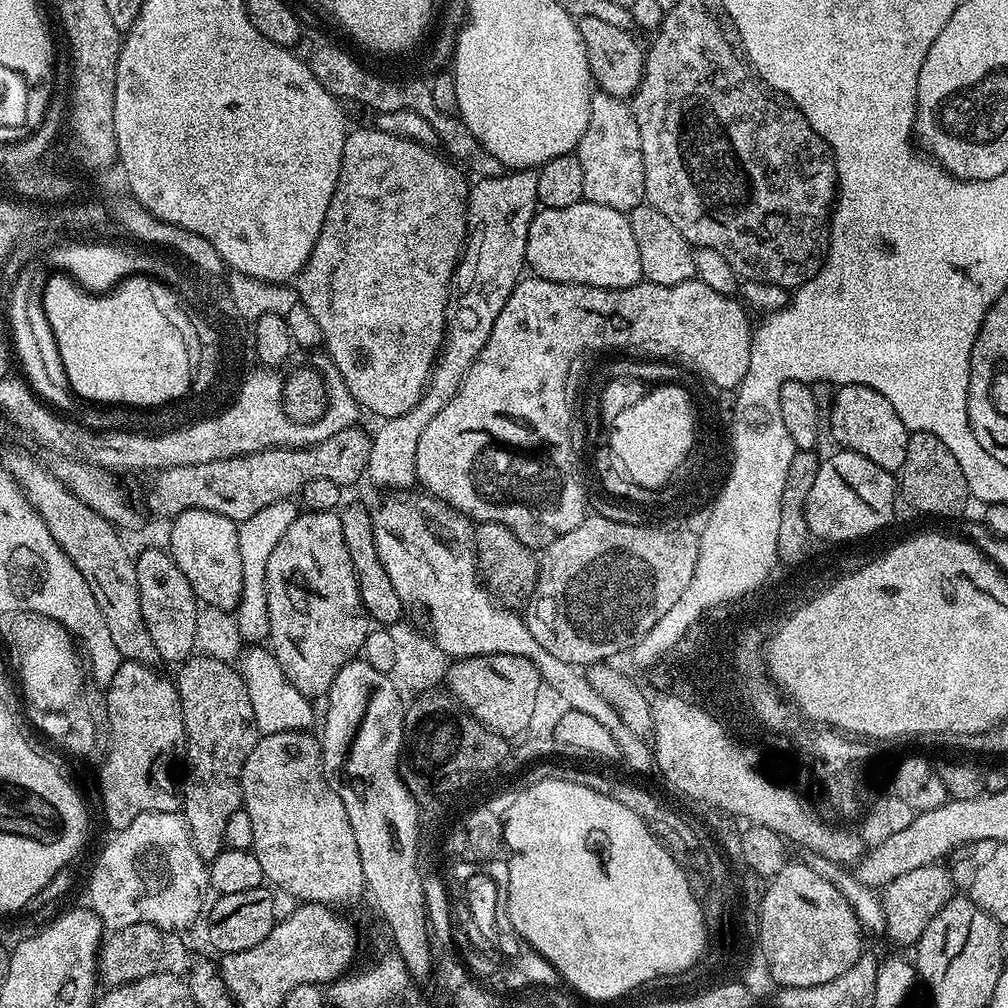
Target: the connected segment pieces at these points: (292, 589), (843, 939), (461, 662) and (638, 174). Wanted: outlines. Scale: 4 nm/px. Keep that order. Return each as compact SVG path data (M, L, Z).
M304 510L299 513L294 523L279 539L278 544L274 547L274 552L270 554L270 560L266 565L266 601L269 606L269 634L266 640L271 647L274 658L278 658L278 666L282 666L286 678L290 678L292 685L300 689L305 696L309 698L323 697L330 690L341 666L350 663L351 660L357 659L361 655L370 627L370 617L368 611L364 609L354 574L354 566L350 562L350 554L346 550L346 538L342 538L342 522L336 512L309 512Z
M789 862L777 876L767 881L768 889L760 900L760 920L758 926L764 931L765 948L771 959L773 969L781 980L789 984L813 984L822 986L822 982L834 982L846 970L850 970L862 955L860 948L864 944L862 927L854 910L846 898L830 882L807 867L803 862Z
M478 656L471 660L456 658L447 665L446 688L459 700L463 708L468 709L474 718L481 720L486 727L499 736L513 738L524 732L536 716L536 699L542 691L542 681L532 659L526 656Z
M599 90L593 93L590 122L586 126L574 154L582 162L582 186L584 187L584 200L587 203L610 206L625 214L631 212L633 208L637 208L639 204L645 203L642 134L638 130L635 111L625 99Z

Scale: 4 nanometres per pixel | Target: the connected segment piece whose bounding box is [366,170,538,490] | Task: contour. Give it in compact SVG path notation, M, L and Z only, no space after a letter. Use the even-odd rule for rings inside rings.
M508 170L499 176L485 176L477 179L468 189L468 239L465 240L460 258L456 266L456 275L452 281L448 297L448 317L444 323L444 345L432 365L432 373L428 375L428 385L424 388L422 398L406 410L406 414L389 416L377 432L371 433L372 445L366 469L367 479L381 484L384 490L408 490L417 483L416 459L418 458L418 438L422 438L422 430L430 426L434 414L442 411L442 406L458 394L470 366L478 358L478 354L486 346L490 338L490 330L494 330L494 322L498 322L498 314L502 314L502 306L510 298L516 285L522 279L526 268L526 238L530 234L530 222L538 211L538 182L536 172L532 170Z

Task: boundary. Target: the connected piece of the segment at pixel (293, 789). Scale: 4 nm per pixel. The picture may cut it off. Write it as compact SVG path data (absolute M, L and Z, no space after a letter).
M311 731L279 732L278 734L263 734L257 739L254 750L246 758L246 766L242 766L240 775L240 799L246 814L250 814L250 822L254 825L254 842L251 852L258 858L258 866L262 866L262 874L265 881L273 889L281 888L286 894L294 894L298 902L309 904L326 904L329 906L341 906L340 904L352 904L360 895L365 895L366 885L362 874L362 858L358 854L358 842L354 842L354 830L350 830L350 818L346 818L346 806L342 806L342 798L334 794L331 784L324 774L324 754L319 739L312 737Z

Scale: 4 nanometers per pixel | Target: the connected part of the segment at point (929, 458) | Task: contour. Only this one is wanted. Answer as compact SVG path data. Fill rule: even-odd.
M914 432L908 437L906 446L906 462L902 462L898 473L898 492L904 500L916 512L925 512L928 516L956 516L967 504L970 504L966 477L962 475L962 466L958 466L954 454L946 450L946 445L934 438L929 432Z

